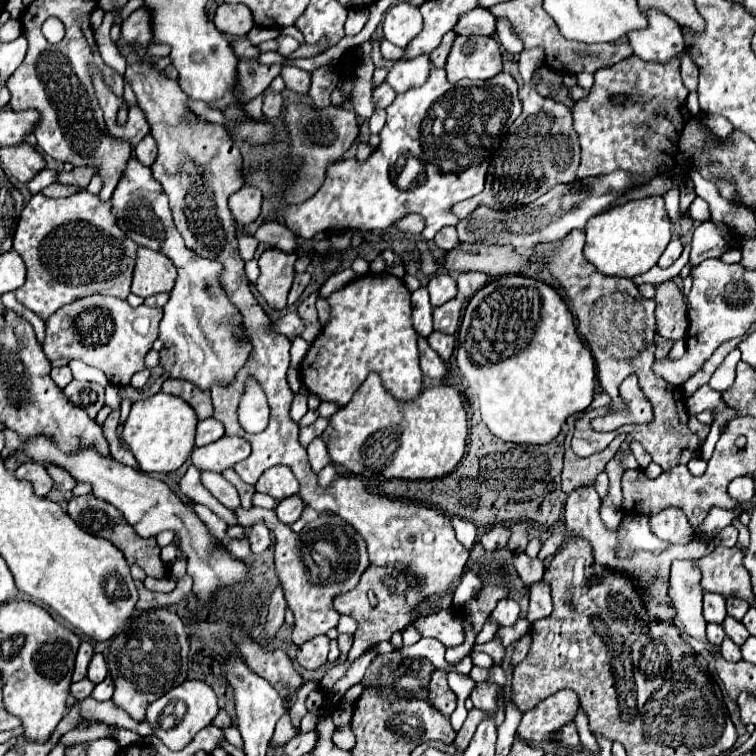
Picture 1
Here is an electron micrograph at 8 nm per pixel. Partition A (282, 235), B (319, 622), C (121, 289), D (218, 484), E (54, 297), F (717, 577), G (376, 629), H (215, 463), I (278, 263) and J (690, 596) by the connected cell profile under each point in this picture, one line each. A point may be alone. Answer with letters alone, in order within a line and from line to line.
A
B
C E
D
F
G
H
I
J

